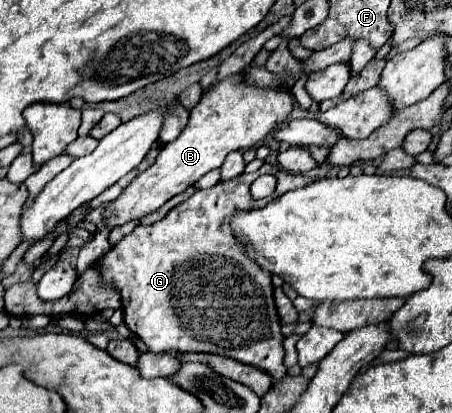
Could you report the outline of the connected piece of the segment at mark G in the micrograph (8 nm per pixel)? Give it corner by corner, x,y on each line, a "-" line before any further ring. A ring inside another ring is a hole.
265,163
255,173
243,173
235,179
219,181
211,189
195,191
195,195
173,207
161,221
149,227
137,227
129,237
125,237
117,247
113,247
99,259
103,281
115,285
121,293
123,311
127,311
127,327
149,347
149,351
215,353
247,365
255,365
267,371
273,379
281,379
287,373
287,367
283,365
283,335
281,321
273,303
271,275
259,269
249,257
245,257
241,243
229,229
229,221
237,211
257,209
267,203
267,197
253,199
249,191
251,183
265,173
277,175
277,189
271,195
273,199
291,189
305,187
313,181
311,177
285,173
283,169
275,169
273,165

